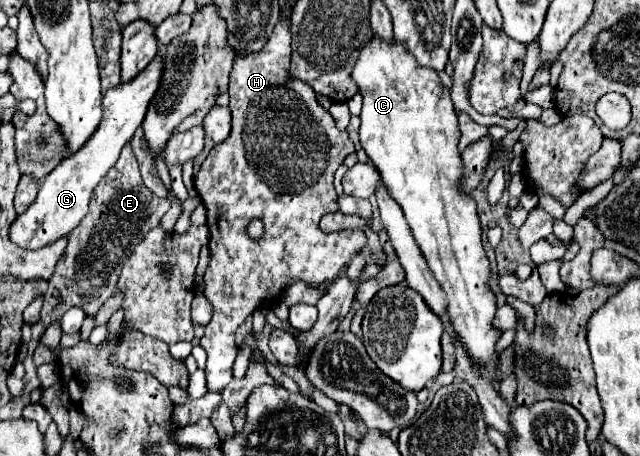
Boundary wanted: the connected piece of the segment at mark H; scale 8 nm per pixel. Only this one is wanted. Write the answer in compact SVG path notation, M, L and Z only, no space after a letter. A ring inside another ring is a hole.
M279 16L279 22L261 52L239 54L233 62L229 96L231 96L231 134L225 142L217 144L205 158L199 174L195 176L195 190L199 180L199 196L207 208L207 226L211 232L209 250L211 260L205 272L205 298L213 306L213 316L205 326L201 346L207 350L207 386L209 392L221 392L233 378L233 362L237 356L235 330L259 306L275 304L281 290L293 280L305 280L309 286L331 282L367 246L363 230L345 230L325 234L319 228L321 216L337 212L338 195L333 188L333 174L343 164L345 156L355 152L347 130L337 130L329 110L317 102L317 94L307 82L289 76L291 66L291 18ZM251 220L263 220L263 236L251 238L247 226Z

